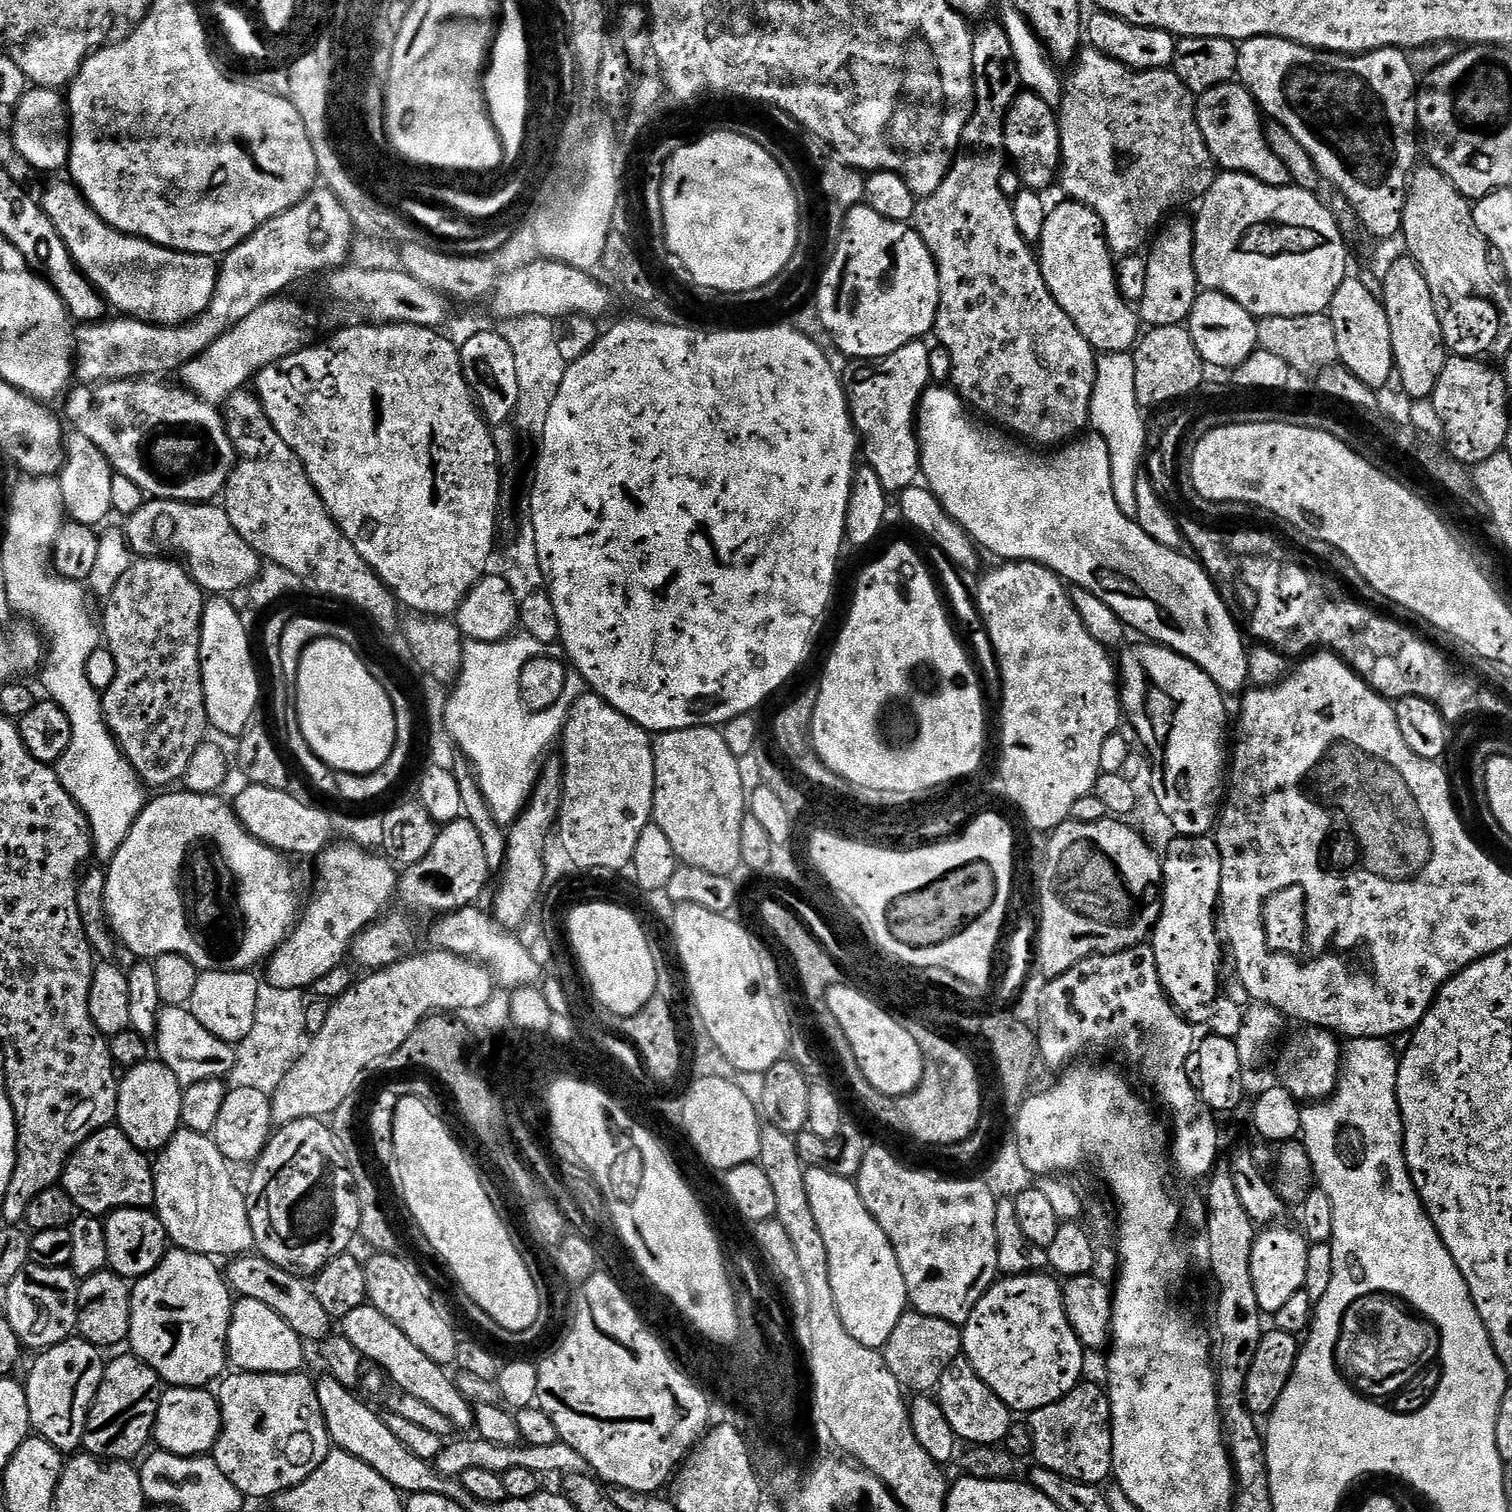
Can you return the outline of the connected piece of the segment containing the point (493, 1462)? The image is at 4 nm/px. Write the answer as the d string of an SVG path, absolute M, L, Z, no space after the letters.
M481 1438L474 1440L458 1440L450 1445L443 1445L434 1461L434 1467L444 1476L457 1477L466 1470L492 1470L502 1475L516 1467L532 1471L537 1476L544 1474L557 1474L563 1476L566 1473L584 1473L589 1471L589 1466L576 1450L564 1441L557 1440L548 1446L529 1446L517 1444L515 1446L504 1446L486 1441Z

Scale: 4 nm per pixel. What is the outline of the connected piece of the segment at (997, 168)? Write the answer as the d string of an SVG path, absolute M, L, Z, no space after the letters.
M1003 23L988 24L981 32L977 31L973 35L972 45L974 46L974 70L976 71L976 102L972 110L972 116L968 119L966 130L960 139L960 153L952 161L952 168L946 174L942 186L938 186L938 190L932 196L917 199L916 209L910 221L911 227L915 228L916 233L922 238L922 242L926 242L938 270L940 305L936 311L934 336L940 339L941 346L948 351L948 356L952 359L951 387L964 399L964 403L968 405L969 409L975 410L981 417L989 416L989 418L984 417L989 421L997 420L997 422L992 422L1017 437L1025 436L1025 438L1020 437L1025 441L1033 440L1033 442L1028 441L1033 445L1052 444L1048 446L1060 446L1073 438L1079 437L1089 427L1091 395L1094 394L1098 353L1090 346L1090 342L1086 342L1086 338L1082 338L1082 334L1078 330L1078 326L1074 326L1070 314L1060 311L1058 302L1050 294L1050 290L1042 278L1037 253L1034 251L1033 245L1025 240L1024 235L1018 230L1018 222L1014 222L1012 200L1009 197L1004 197L1004 188L1000 185L1004 180L1004 162L1006 164L1004 128L1012 103L1022 91L1022 85L1018 78L1018 62L1014 62L1014 49L1010 46L1008 32Z

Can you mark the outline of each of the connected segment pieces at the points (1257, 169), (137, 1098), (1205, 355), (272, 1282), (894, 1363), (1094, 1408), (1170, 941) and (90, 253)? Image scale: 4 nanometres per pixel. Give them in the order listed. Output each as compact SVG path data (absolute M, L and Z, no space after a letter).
M1229 82L1222 86L1214 86L1210 90L1199 93L1196 101L1196 117L1198 126L1202 130L1202 138L1210 150L1213 158L1220 156L1220 132L1224 132L1224 157L1219 157L1218 164L1221 169L1229 172L1245 172L1248 176L1258 178L1275 188L1283 188L1289 183L1289 172L1286 166L1278 157L1274 150L1268 145L1265 136L1265 121L1262 113L1253 96L1248 93L1248 89L1239 82Z
M159 1062L138 1064L127 1069L123 1075L116 1093L115 1123L139 1152L156 1154L164 1149L172 1136L182 1128L182 1085L176 1081L170 1069Z
M1204 290L1194 302L1186 327L1205 365L1212 367L1213 364L1216 368L1234 370L1239 364L1246 362L1246 358L1250 358L1252 352L1257 351L1256 322L1257 317L1238 306L1238 302L1234 302L1230 297L1223 296L1221 292Z
M245 1254L235 1257L226 1268L226 1279L229 1288L240 1298L254 1298L274 1310L305 1342L319 1342L333 1331L334 1318L322 1310L318 1298L312 1292L312 1285L307 1279L295 1272L287 1272L274 1266L266 1257L259 1254Z
M915 1310L905 1311L902 1318L898 1318L898 1324L890 1334L890 1338L884 1344L882 1355L884 1365L894 1374L894 1378L905 1389L913 1388L911 1391L916 1394L928 1394L939 1385L942 1374L961 1355L962 1352L962 1332L953 1321L943 1320L927 1316Z
M1081 1382L1076 1387L1069 1390L1058 1402L1054 1402L1050 1406L1040 1408L1037 1412L1031 1413L1030 1420L1030 1452L1031 1455L1036 1455L1035 1463L1039 1467L1045 1468L1046 1470L1054 1470L1054 1474L1062 1474L1066 1478L1071 1480L1081 1480L1083 1484L1090 1484L1093 1486L1099 1485L1099 1480L1107 1481L1112 1476L1112 1458L1111 1458L1111 1426L1109 1424L1109 1413L1108 1413L1108 1397L1105 1389L1099 1384L1087 1384L1087 1382Z
M1185 836L1176 838L1167 845L1168 853L1162 856L1162 891L1158 896L1158 915L1155 925L1150 933L1150 945L1153 948L1154 958L1156 959L1156 980L1162 989L1163 995L1167 997L1169 1003L1172 1004L1177 1013L1187 1014L1186 1012L1199 1013L1208 1007L1212 1000L1217 999L1216 993L1216 967L1220 964L1220 948L1222 952L1222 944L1216 941L1216 920L1217 917L1211 916L1211 912L1215 913L1218 908L1218 897L1220 894L1220 857L1216 854L1215 839L1208 836Z
M71 183L52 184L38 200L41 211L52 223L58 238L64 244L76 269L88 280L88 283L104 298L109 309L117 308L117 313L133 320L142 320L145 324L188 324L197 320L210 306L216 289L218 264L213 257L195 256L185 252L175 252L140 240L136 236L126 236L116 232L95 216L83 197Z

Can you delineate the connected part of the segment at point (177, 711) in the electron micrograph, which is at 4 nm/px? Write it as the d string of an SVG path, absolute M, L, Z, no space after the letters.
M136 558L129 563L128 569L120 575L119 578L116 579L116 584L112 588L112 591L108 593L106 599L103 601L104 604L104 636L106 639L108 639L108 643L106 643L106 649L107 651L113 656L113 660L116 663L116 673L114 674L113 682L109 686L109 688L105 689L102 692L102 720L104 724L107 725L108 731L111 733L112 739L116 741L121 755L124 756L124 759L127 760L129 767L132 768L133 772L136 773L137 777L149 789L152 788L160 788L156 790L164 790L167 789L169 786L167 784L172 784L175 782L183 781L184 774L186 770L188 769L188 766L190 764L190 758L193 757L193 754L196 753L196 749L200 747L201 744L205 743L206 736L204 736L204 728L206 729L206 717L204 714L204 704L203 704L203 697L202 693L200 691L200 682L198 679L198 672L197 669L194 667L194 641L197 639L198 636L198 629L200 627L200 615L204 611L204 606L206 603L206 596L205 593L199 588L199 586L196 585L196 581L193 580L185 571L183 567L179 563L178 565L174 564L172 561L168 560L166 558Z

